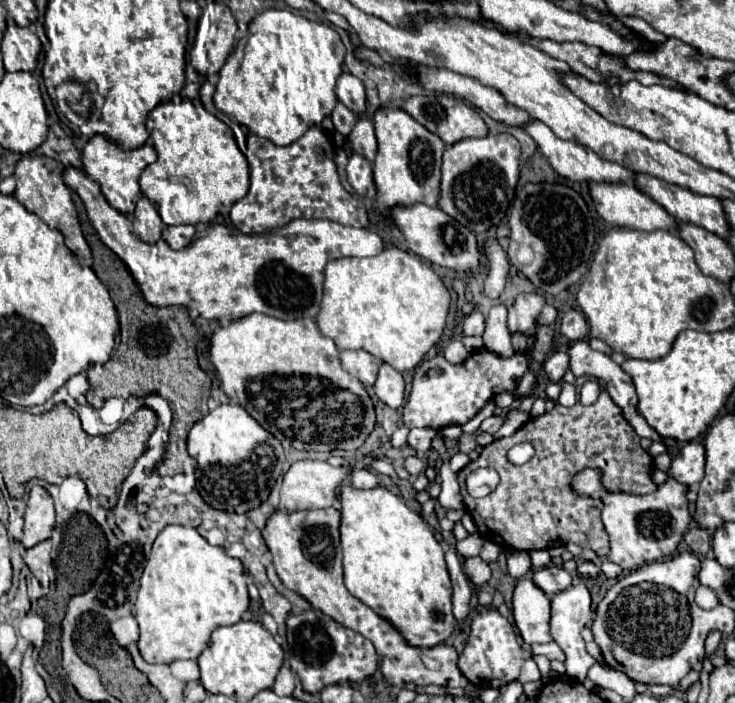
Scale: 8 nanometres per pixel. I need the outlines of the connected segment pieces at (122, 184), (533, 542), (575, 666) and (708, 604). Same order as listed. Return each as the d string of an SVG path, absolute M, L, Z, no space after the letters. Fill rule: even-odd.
M94 135L84 151L82 151L82 165L84 165L84 171L100 183L100 189L106 197L106 201L118 209L120 213L134 213L134 205L140 197L140 185L138 185L138 179L140 179L140 173L146 165L154 163L156 161L156 151L152 145L142 145L138 149L132 149L132 151L122 151L118 145L114 145L112 141L108 141L106 137L102 135Z
M598 381L598 383L602 387L602 393L600 393L600 397L594 405L586 407L580 401L576 401L574 407L564 407L564 405L556 403L552 411L530 419L514 435L496 439L490 445L486 445L482 449L480 457L476 461L470 461L466 465L466 469L462 469L458 473L460 493L464 497L466 511L472 515L474 525L476 525L482 539L492 541L492 543L502 545L502 547L508 547L508 549L522 549L522 551L548 549L556 541L558 541L558 547L562 547L566 543L576 543L580 547L590 547L600 557L606 557L608 555L608 535L604 533L604 525L600 521L602 501L594 499L594 497L580 497L572 489L572 479L576 477L576 473L580 473L586 467L602 469L602 485L608 491L624 491L624 493L636 493L636 495L656 491L656 483L650 477L652 457L642 449L640 437L634 433L634 427L624 419L622 409L618 409L618 405L608 395L604 381ZM524 441L530 441L536 453L526 465L512 465L508 461L506 453L510 451L510 447L514 447L518 443L524 443ZM480 467L496 469L498 475L500 475L500 483L490 495L482 497L482 499L474 499L474 497L468 495L468 491L464 487L464 477L468 475L468 471L474 471L474 469L480 469Z
M572 585L570 589L564 589L562 593L556 593L552 597L552 619L550 619L550 635L552 639L560 645L560 649L566 653L566 673L576 679L576 681L584 681L586 679L586 671L596 663L594 657L590 657L584 649L584 639L580 635L580 631L592 621L592 599L590 593L586 589L586 585Z
M702 585L698 587L698 591L695 593L695 602L700 608L706 610L710 610L719 604L715 593L712 593L712 589L702 587Z

